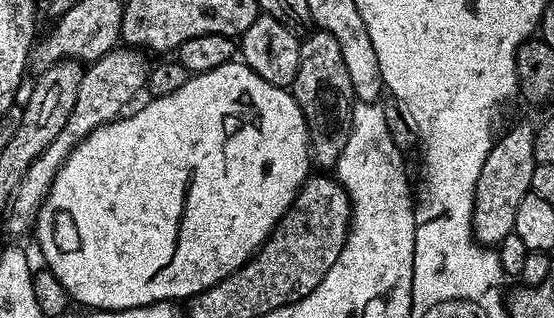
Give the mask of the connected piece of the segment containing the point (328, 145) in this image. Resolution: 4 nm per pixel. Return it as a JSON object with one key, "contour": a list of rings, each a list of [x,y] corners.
{"contour":[[[310,31],[301,40],[299,70],[295,74],[291,91],[309,131],[309,155],[318,169],[336,169],[351,134],[355,97],[351,86],[351,74],[347,74],[347,62],[343,62],[343,50],[329,32]]]}

